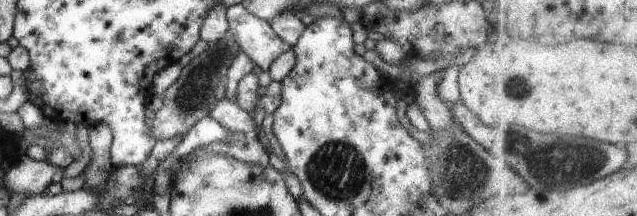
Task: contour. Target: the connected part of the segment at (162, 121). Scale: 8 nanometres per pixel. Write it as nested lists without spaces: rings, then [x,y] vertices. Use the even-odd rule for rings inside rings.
[[[227,30],[223,38],[208,42],[208,48],[198,56],[191,57],[189,64],[182,68],[178,79],[159,95],[163,105],[154,114],[153,126],[151,126],[151,134],[155,141],[171,140],[179,134],[187,134],[188,130],[201,119],[209,119],[211,110],[218,102],[214,95],[215,88],[226,76],[227,68],[235,56],[229,49],[230,42],[234,40],[233,32]]]

